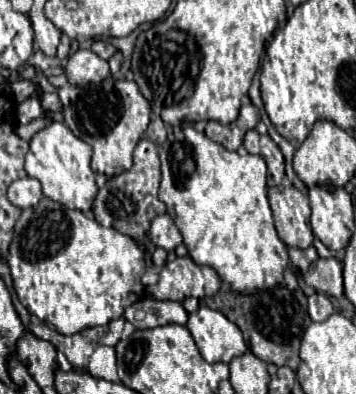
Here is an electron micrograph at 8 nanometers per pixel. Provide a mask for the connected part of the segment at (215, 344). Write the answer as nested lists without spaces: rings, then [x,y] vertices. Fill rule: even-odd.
[[[200,306],[196,312],[192,312],[186,326],[208,364],[230,364],[232,358],[248,352],[240,328],[222,312],[210,310],[208,306]]]

